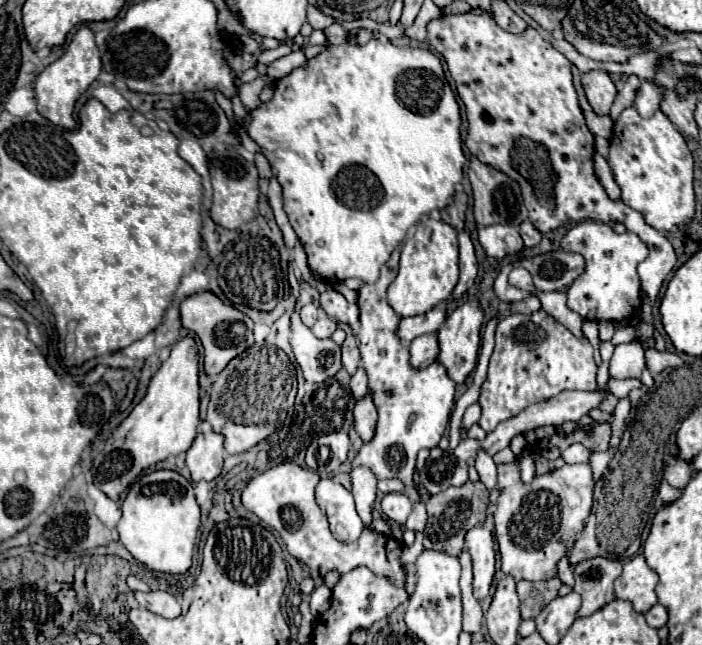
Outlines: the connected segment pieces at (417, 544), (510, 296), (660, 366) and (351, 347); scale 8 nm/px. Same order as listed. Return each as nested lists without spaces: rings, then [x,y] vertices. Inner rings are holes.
[[[416,532],[414,544],[410,548],[404,548],[402,550],[402,562],[404,562],[404,570],[406,570],[406,590],[408,592],[412,592],[412,588],[414,588],[414,560],[424,550],[422,538],[424,538],[424,534],[422,532]]]
[[[510,264],[504,266],[494,282],[494,292],[496,296],[502,300],[502,302],[520,302],[524,298],[530,296],[528,290],[520,290],[520,288],[514,288],[508,284],[508,274],[510,274]]]
[[[650,348],[646,350],[646,368],[650,372],[662,372],[664,368],[676,368],[682,364],[682,358],[676,354],[676,352],[666,352],[666,350],[656,350],[656,348]]]
[[[347,335],[342,344],[342,364],[348,374],[354,374],[356,368],[360,366],[360,350],[354,335]]]

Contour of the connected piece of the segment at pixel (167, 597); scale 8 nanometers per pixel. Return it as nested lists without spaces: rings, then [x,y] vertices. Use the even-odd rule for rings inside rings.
[[[134,592],[138,604],[158,616],[164,618],[178,618],[180,616],[180,602],[168,592]]]

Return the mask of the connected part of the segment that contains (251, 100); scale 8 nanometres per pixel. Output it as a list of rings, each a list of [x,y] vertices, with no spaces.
[[[258,76],[256,80],[252,80],[252,82],[248,82],[248,84],[242,84],[240,86],[240,98],[242,98],[242,102],[244,102],[244,106],[246,108],[256,108],[258,104],[260,104],[260,100],[258,100],[258,92],[264,88],[264,86],[268,86],[270,84],[270,78],[268,76]]]

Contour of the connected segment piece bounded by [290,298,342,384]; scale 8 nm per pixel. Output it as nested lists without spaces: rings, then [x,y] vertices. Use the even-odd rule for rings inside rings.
[[[298,298],[296,310],[292,314],[292,350],[296,356],[296,362],[302,368],[304,380],[318,384],[328,378],[332,378],[340,370],[340,346],[334,344],[330,338],[316,338],[308,326],[302,324],[298,310],[302,300]]]

